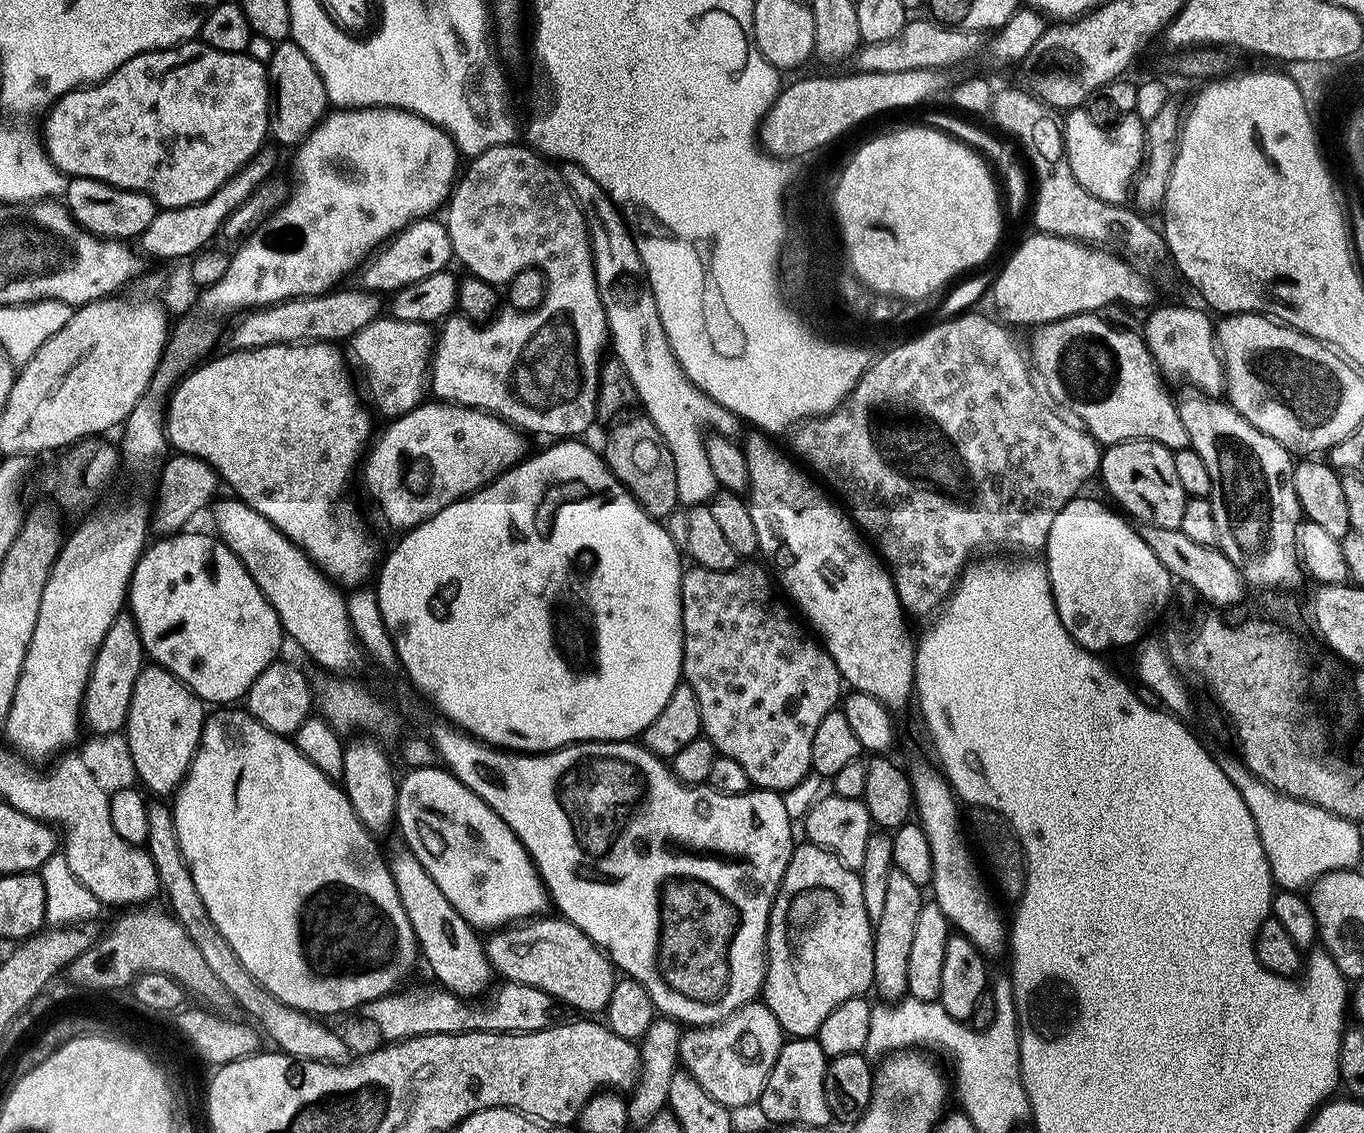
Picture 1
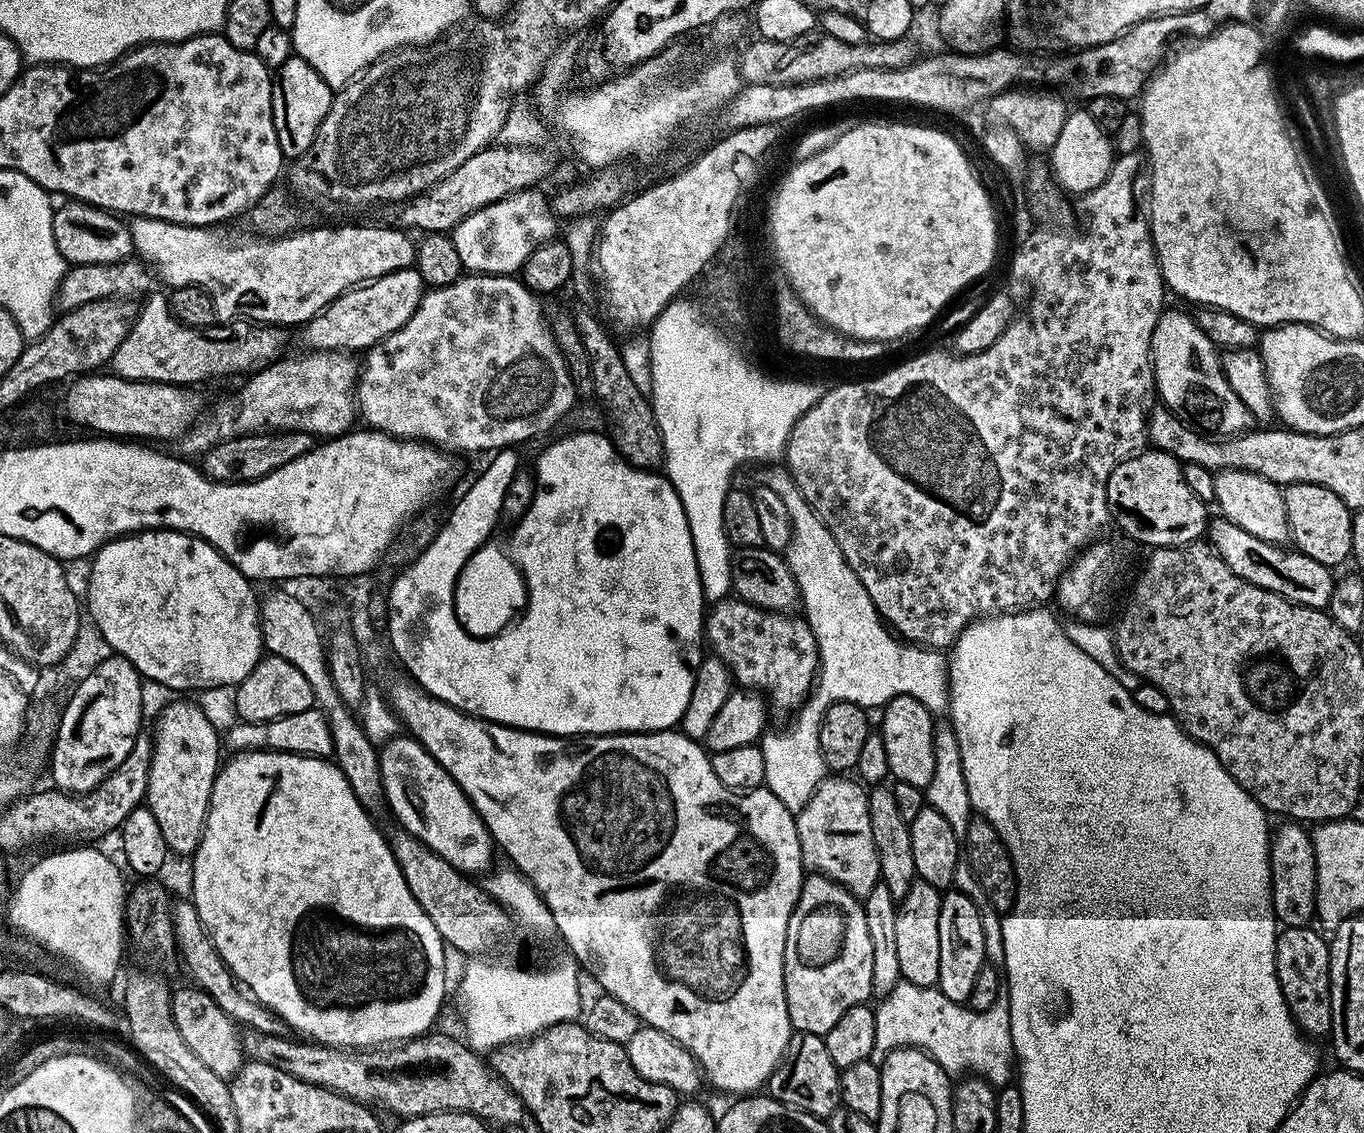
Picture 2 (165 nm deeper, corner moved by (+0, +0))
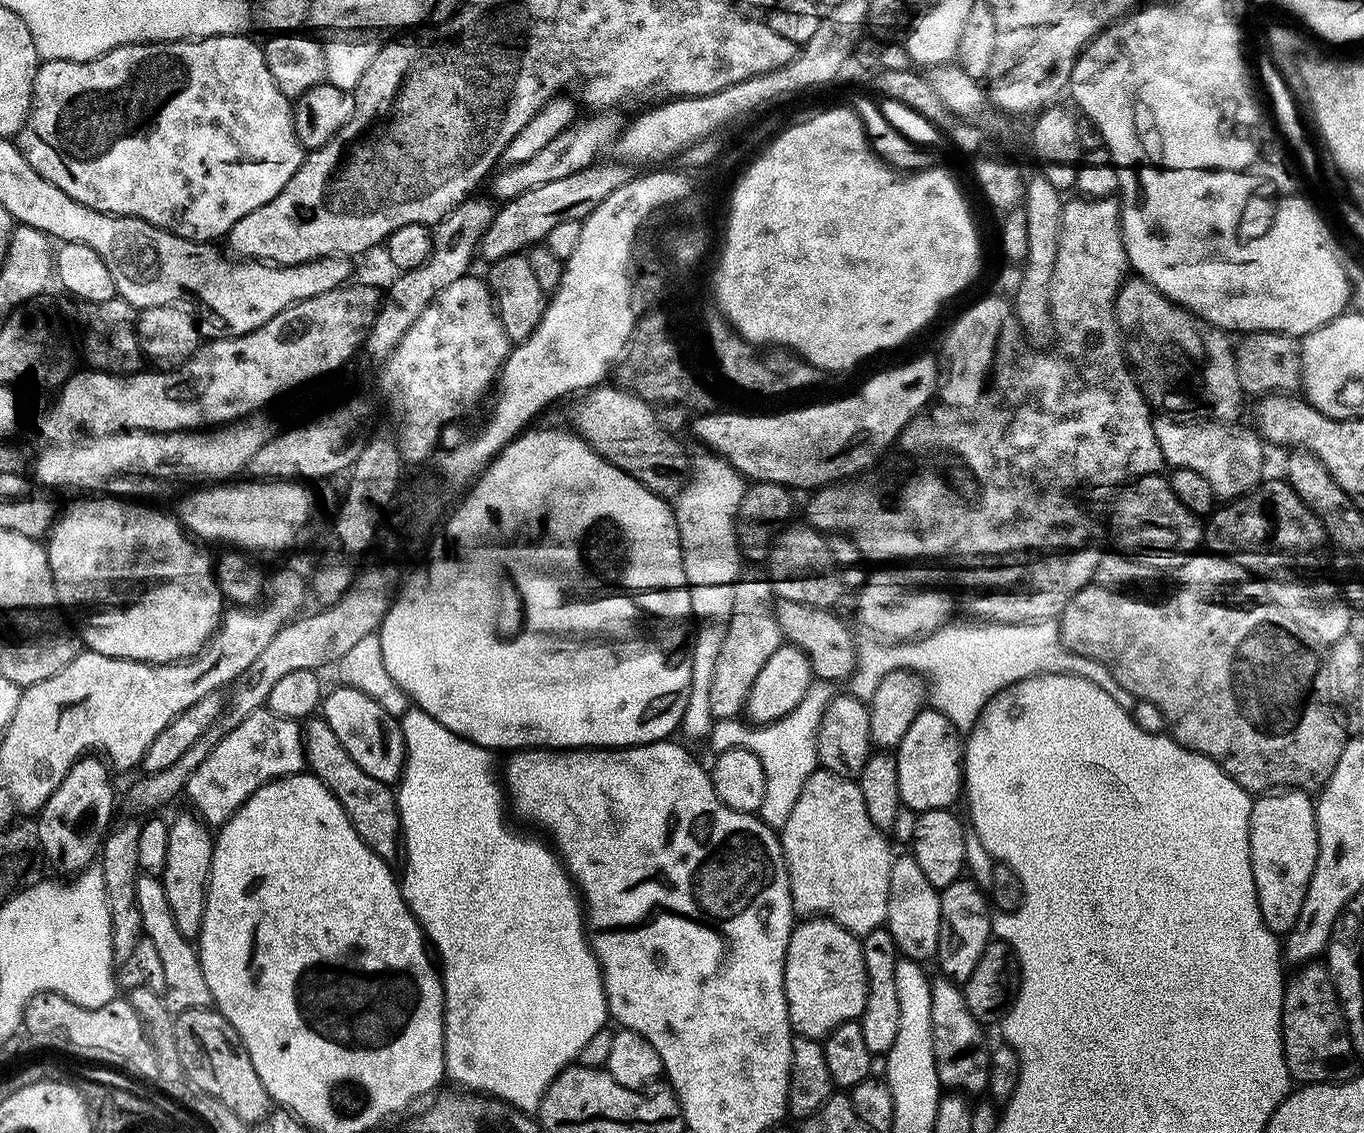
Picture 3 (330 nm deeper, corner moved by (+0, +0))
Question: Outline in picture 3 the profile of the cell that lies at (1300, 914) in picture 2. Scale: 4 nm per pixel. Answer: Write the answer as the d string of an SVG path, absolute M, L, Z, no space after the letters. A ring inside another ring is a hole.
M1298 788L1257 795L1252 801L1248 837L1254 886L1262 918L1272 932L1287 934L1300 916L1302 902L1306 902L1306 890L1320 853L1313 797Z

